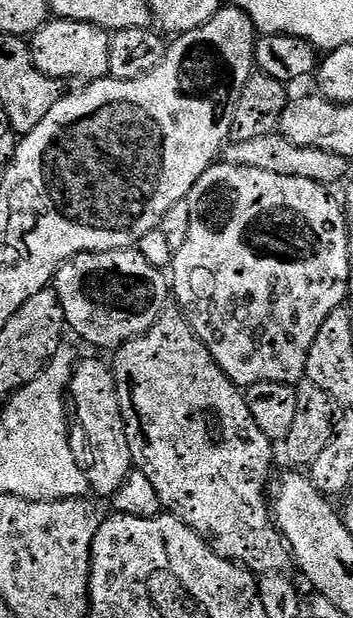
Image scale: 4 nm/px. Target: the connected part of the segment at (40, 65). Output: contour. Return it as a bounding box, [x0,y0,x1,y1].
[28,18,111,82]

